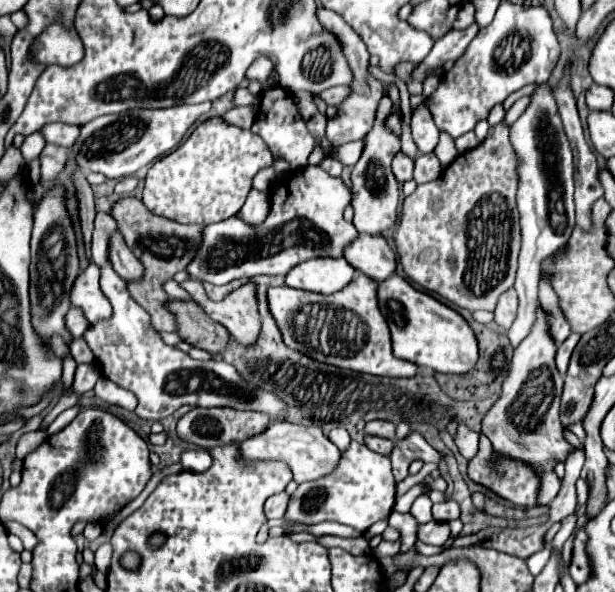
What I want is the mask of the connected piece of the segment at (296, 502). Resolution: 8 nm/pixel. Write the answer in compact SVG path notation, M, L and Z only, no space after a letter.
M351 441L349 449L343 453L339 465L329 477L301 483L289 499L285 517L289 521L301 523L319 523L319 521L337 521L359 531L367 531L375 521L389 515L395 503L395 481L391 475L391 461L385 455L379 455L367 449L363 443Z

